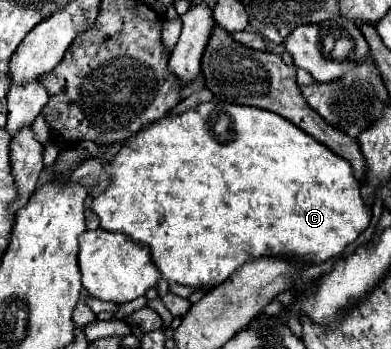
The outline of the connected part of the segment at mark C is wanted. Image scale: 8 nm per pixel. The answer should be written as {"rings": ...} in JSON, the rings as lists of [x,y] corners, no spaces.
{"rings":[[[221,101],[201,103],[195,109],[189,109],[181,115],[163,117],[155,121],[155,125],[145,127],[141,133],[129,139],[129,143],[111,159],[109,163],[111,183],[105,193],[93,199],[91,209],[101,221],[101,229],[113,233],[125,233],[133,241],[145,243],[151,247],[151,257],[167,281],[175,281],[187,287],[215,287],[221,285],[231,273],[235,273],[241,265],[257,259],[257,257],[285,257],[291,263],[299,263],[301,267],[307,265],[321,265],[333,257],[339,257],[347,245],[351,245],[359,233],[363,233],[371,221],[371,207],[361,197],[361,185],[353,175],[349,161],[335,155],[325,145],[317,143],[311,135],[297,129],[291,121],[283,119],[277,113],[247,107],[247,105],[231,105]]]}

